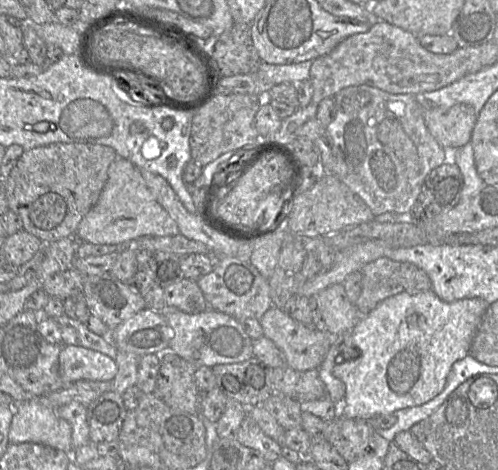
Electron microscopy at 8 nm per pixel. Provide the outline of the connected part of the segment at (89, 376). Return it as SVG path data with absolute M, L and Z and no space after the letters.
M63 345L59 354L59 374L65 387L79 381L112 381L117 374L117 365L101 352Z

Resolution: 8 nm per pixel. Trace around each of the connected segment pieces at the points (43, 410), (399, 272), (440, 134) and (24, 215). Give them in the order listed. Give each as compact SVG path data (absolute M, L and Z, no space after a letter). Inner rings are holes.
M47 397L15 404L9 430L9 444L39 443L71 453L72 427L57 415Z
M380 257L361 269L362 291L354 304L361 316L367 315L388 297L406 292L432 290L427 273L416 265Z
M467 104L451 107L425 105L423 116L430 134L448 151L454 151L471 141L478 119L473 107Z
M52 143L45 146L35 147L30 150L24 150L23 154L12 168L9 176L5 179L8 208L21 217L23 222L23 230L39 238L44 245L58 241L71 234L75 234L83 217L97 202L98 197L107 181L108 168L117 157L118 156L113 148L97 143Z

